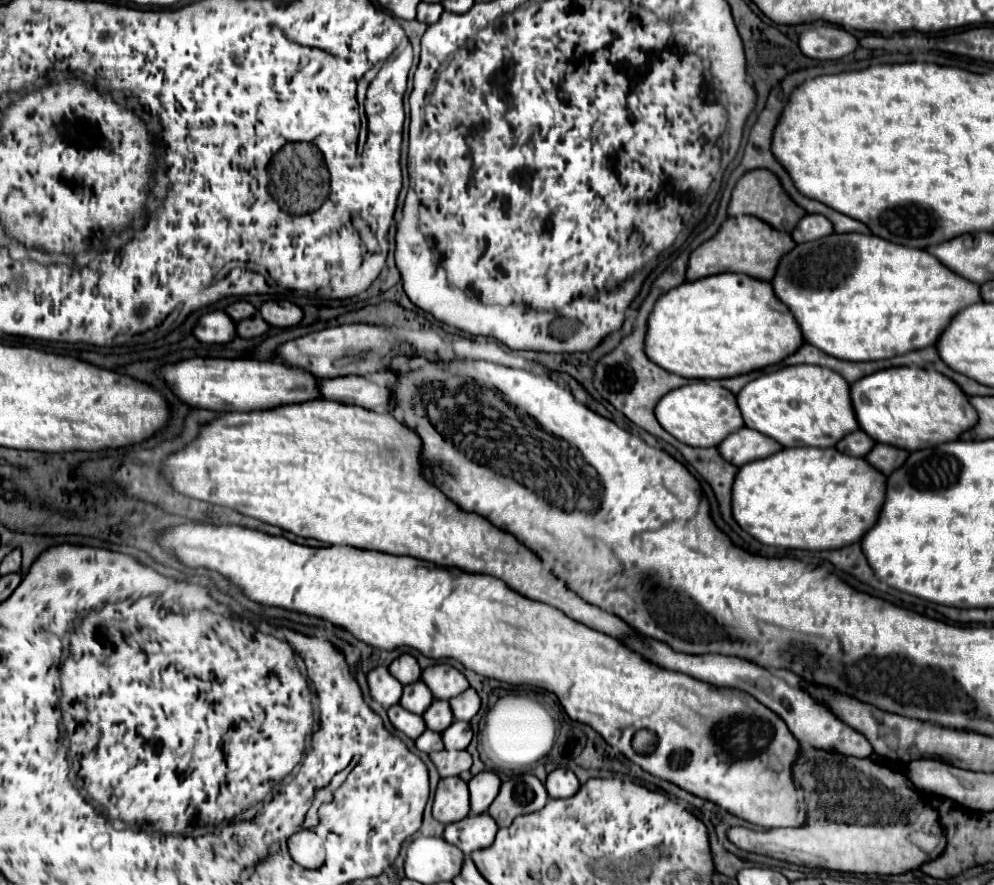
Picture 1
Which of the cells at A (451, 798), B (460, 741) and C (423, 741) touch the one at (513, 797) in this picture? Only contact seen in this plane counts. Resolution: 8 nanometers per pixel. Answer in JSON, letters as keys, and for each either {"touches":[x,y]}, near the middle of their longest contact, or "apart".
{"A":"apart","B":"apart","C":"apart"}

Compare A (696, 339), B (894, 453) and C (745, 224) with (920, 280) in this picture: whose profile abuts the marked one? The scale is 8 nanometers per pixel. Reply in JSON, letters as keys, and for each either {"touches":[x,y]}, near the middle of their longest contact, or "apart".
{"A":{"touches":[788,310]},"B":"apart","C":{"touches":[780,261]}}

